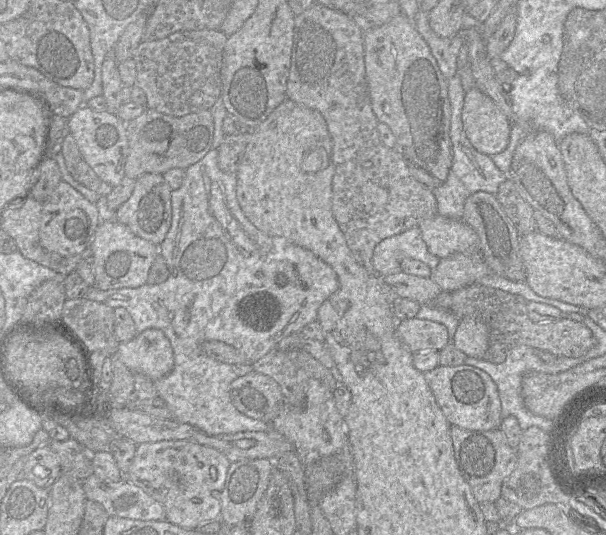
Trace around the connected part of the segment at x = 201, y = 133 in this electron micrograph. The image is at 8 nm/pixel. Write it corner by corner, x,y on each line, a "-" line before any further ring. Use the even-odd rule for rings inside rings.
145,108
142,114
125,123
128,156
124,172
133,180
146,173
162,175
172,168
185,170
213,149
214,123
209,110
174,117

